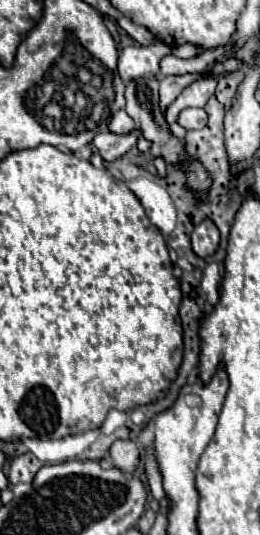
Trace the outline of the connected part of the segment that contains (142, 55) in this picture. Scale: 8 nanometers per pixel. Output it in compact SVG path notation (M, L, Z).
M153 42L149 46L129 46L119 54L119 74L123 82L135 78L157 78L159 62L163 56L171 54L171 48L163 42Z

